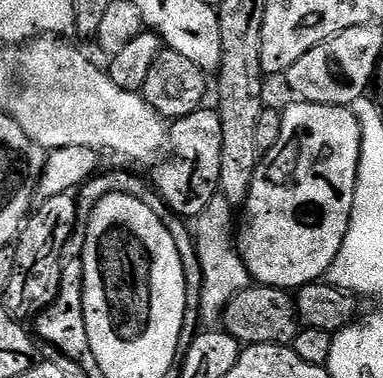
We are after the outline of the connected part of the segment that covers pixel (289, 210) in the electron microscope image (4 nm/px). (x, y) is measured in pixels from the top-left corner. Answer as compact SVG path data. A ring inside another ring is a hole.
M292 101L292 104L284 111L284 120L280 123L280 136L276 144L267 151L257 162L256 172L252 178L252 184L248 189L246 198L243 200L244 224L238 227L238 256L244 263L244 270L249 276L252 275L257 284L265 287L279 287L281 289L299 289L308 283L323 280L332 270L332 262L338 257L342 249L342 243L346 241L346 233L350 229L352 210L354 209L354 193L356 192L356 174L360 168L360 142L362 133L360 123L356 119L355 110L348 107L331 107L328 103L306 103Z

